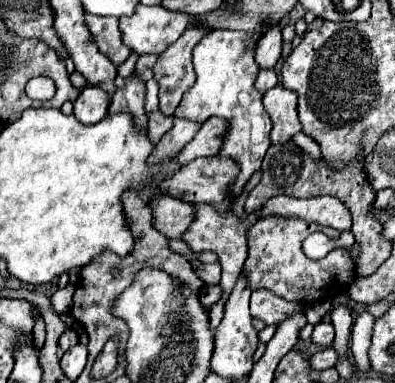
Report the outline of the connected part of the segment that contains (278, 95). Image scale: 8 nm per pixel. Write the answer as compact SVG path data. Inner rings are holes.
M277 85L263 96L263 105L273 123L269 138L273 144L289 142L297 132L301 132L301 124L297 111L297 93Z

